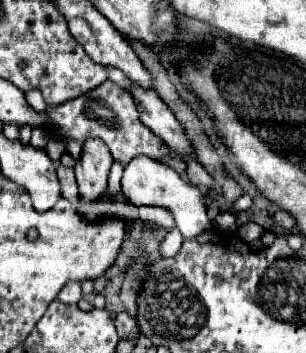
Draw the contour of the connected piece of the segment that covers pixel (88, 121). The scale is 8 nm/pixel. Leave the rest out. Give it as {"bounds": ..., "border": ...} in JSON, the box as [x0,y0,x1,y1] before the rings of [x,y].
{"bounds":[48,81,166,165],"border":[[[112,81],[98,85],[96,89],[84,93],[84,97],[60,105],[60,109],[48,109],[48,113],[50,113],[48,127],[52,129],[52,133],[60,137],[72,137],[78,143],[84,143],[84,139],[88,137],[100,137],[112,151],[114,161],[120,161],[122,165],[128,165],[128,161],[138,155],[146,155],[158,161],[166,157],[164,149],[160,147],[162,141],[156,139],[154,133],[138,119],[130,93]]]}

